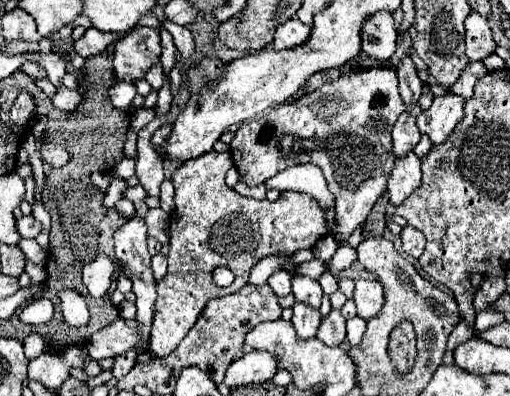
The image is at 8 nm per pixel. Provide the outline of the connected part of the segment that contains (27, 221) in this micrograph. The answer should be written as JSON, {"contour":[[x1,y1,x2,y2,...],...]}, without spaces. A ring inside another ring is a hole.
{"contour":[[32,215,18,219,16,221,16,229,18,229,18,233,22,237,30,237,30,239,36,239,42,233,42,225]]}

